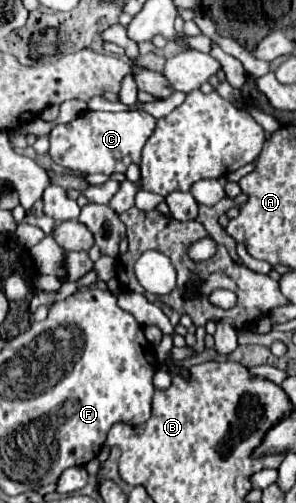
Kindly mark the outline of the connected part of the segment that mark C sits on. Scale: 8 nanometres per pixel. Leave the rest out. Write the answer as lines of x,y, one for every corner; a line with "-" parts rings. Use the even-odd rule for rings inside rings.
87,111
67,125
55,125
51,135
49,155
57,165
75,173
125,173
129,163
139,163
143,145
155,131
155,117
147,111

